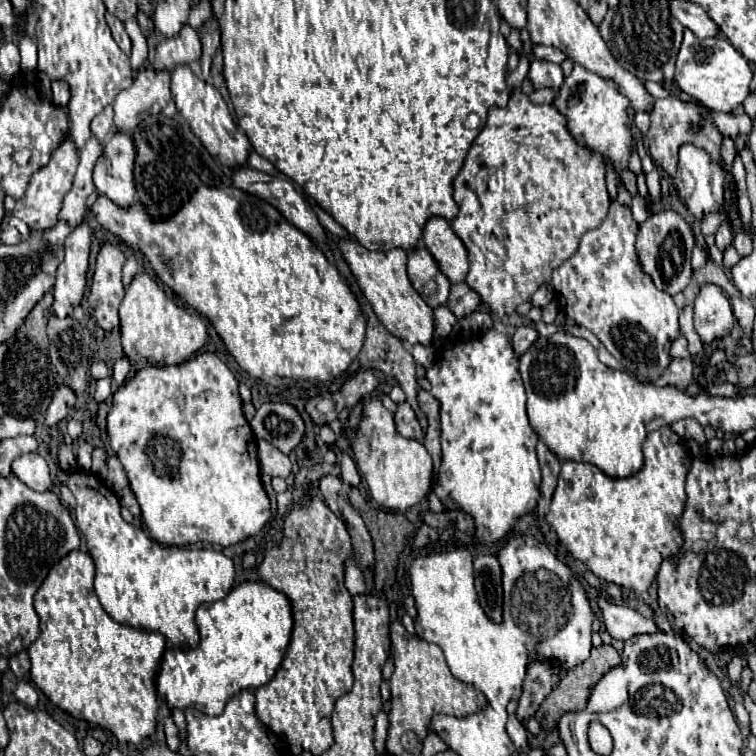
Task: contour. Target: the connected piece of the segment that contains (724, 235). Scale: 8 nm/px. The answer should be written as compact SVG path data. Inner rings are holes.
M721 224L721 226L719 226L719 230L717 230L717 234L715 234L715 244L717 244L717 248L719 248L721 252L731 246L731 230L729 230L727 224Z

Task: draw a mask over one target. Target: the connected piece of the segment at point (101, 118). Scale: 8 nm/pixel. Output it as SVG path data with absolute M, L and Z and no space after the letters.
M107 106L99 116L95 116L95 120L91 122L91 134L103 142L105 136L109 134L109 130L113 130L113 108Z

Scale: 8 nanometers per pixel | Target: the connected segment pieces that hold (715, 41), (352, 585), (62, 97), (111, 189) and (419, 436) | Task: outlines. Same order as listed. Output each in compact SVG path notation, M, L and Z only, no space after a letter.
M685 28L681 50L677 56L677 70L675 70L675 82L679 90L693 96L705 108L711 108L715 112L733 112L749 96L751 76L753 72L747 60L739 50L735 50L729 44L727 38L713 36L701 40L689 28Z
M349 560L349 562L347 562L347 568L345 568L345 586L347 586L347 590L349 590L353 596L365 592L363 574L361 574L361 570L355 566L353 560Z
M53 82L53 102L57 106L69 102L69 88L65 82Z
M115 132L103 146L103 154L99 156L93 168L93 182L95 188L113 200L119 206L129 206L135 202L135 182L133 182L133 164L135 164L135 144L129 134Z
M403 402L403 404L397 406L395 424L397 424L397 430L399 430L401 436L413 438L413 440L419 440L419 442L423 440L423 430L419 426L419 420L417 420L413 408L407 402Z

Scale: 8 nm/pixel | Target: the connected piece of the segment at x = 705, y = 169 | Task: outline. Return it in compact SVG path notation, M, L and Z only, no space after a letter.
M683 144L679 148L679 166L685 166L695 178L695 190L685 200L689 214L695 220L701 220L709 212L725 212L725 168L711 160L711 154L693 144Z

